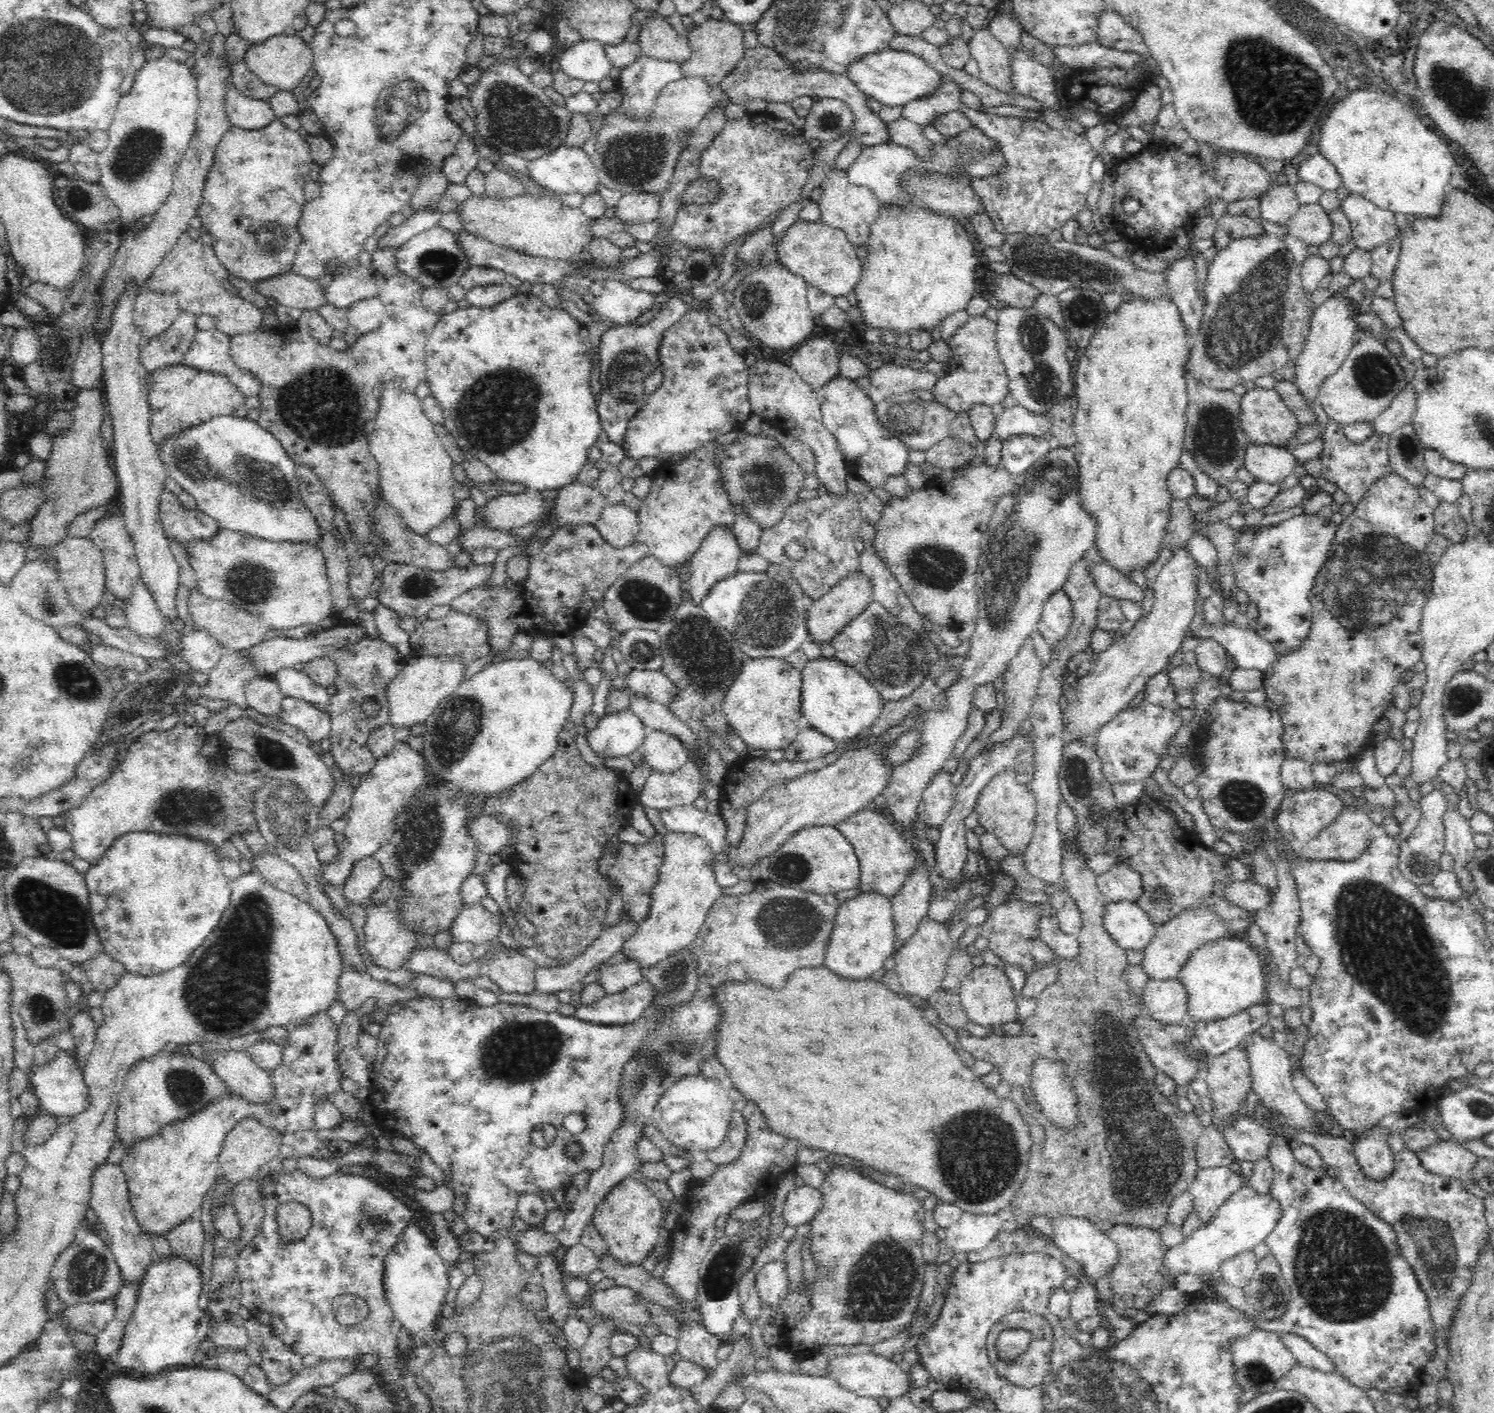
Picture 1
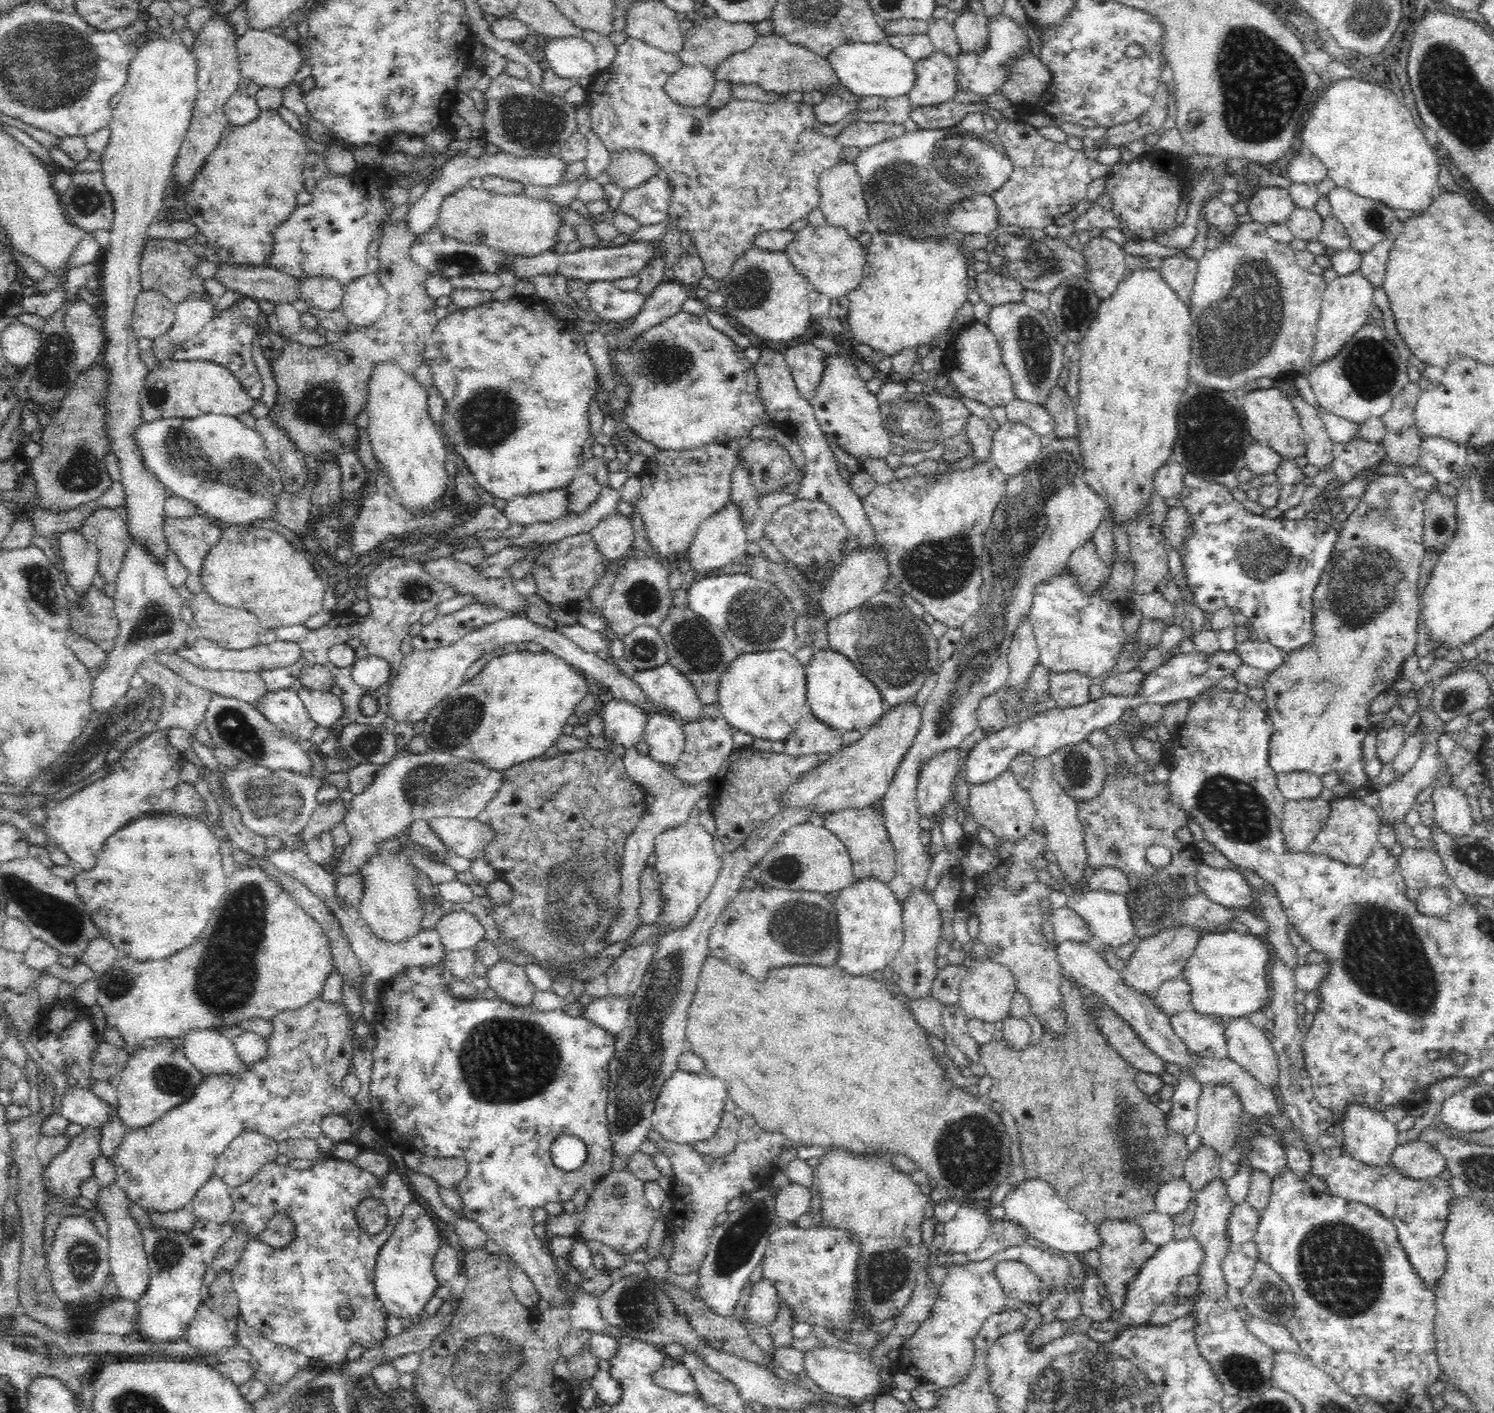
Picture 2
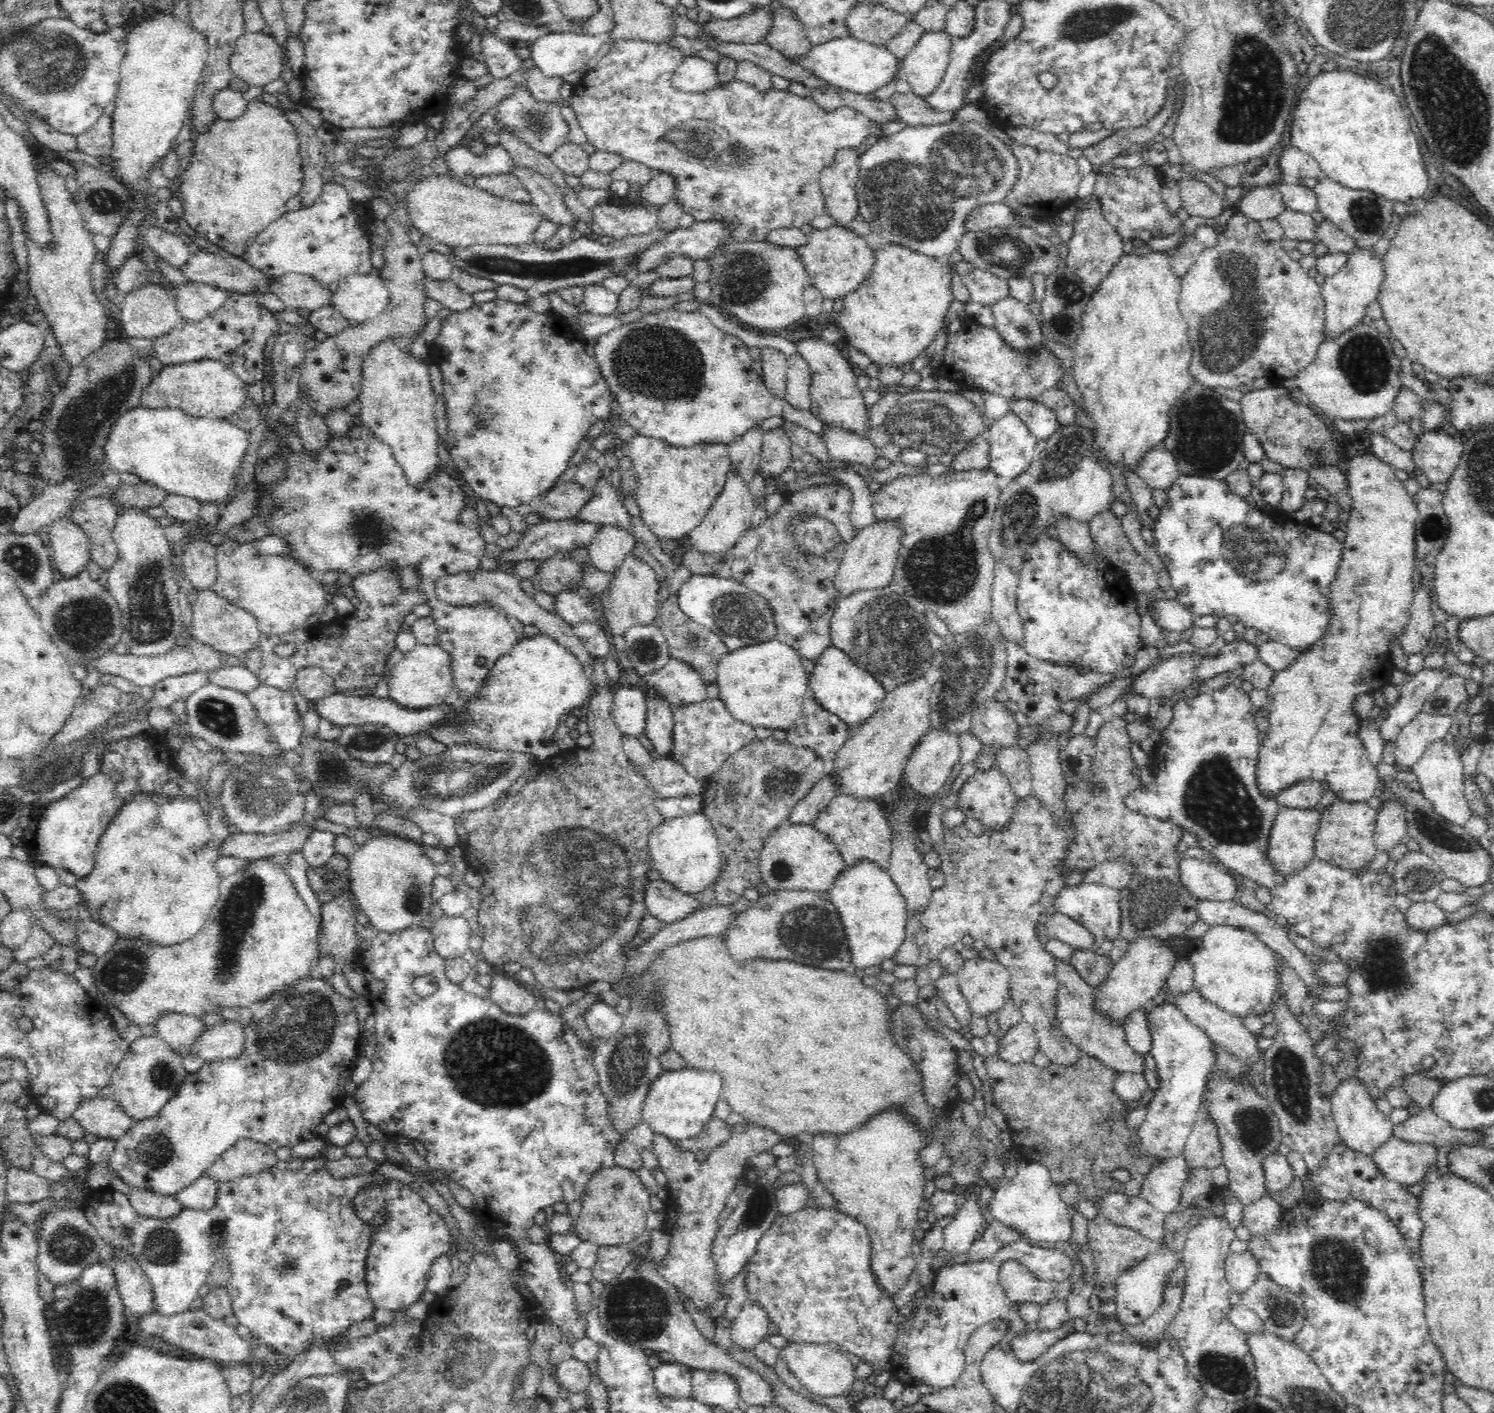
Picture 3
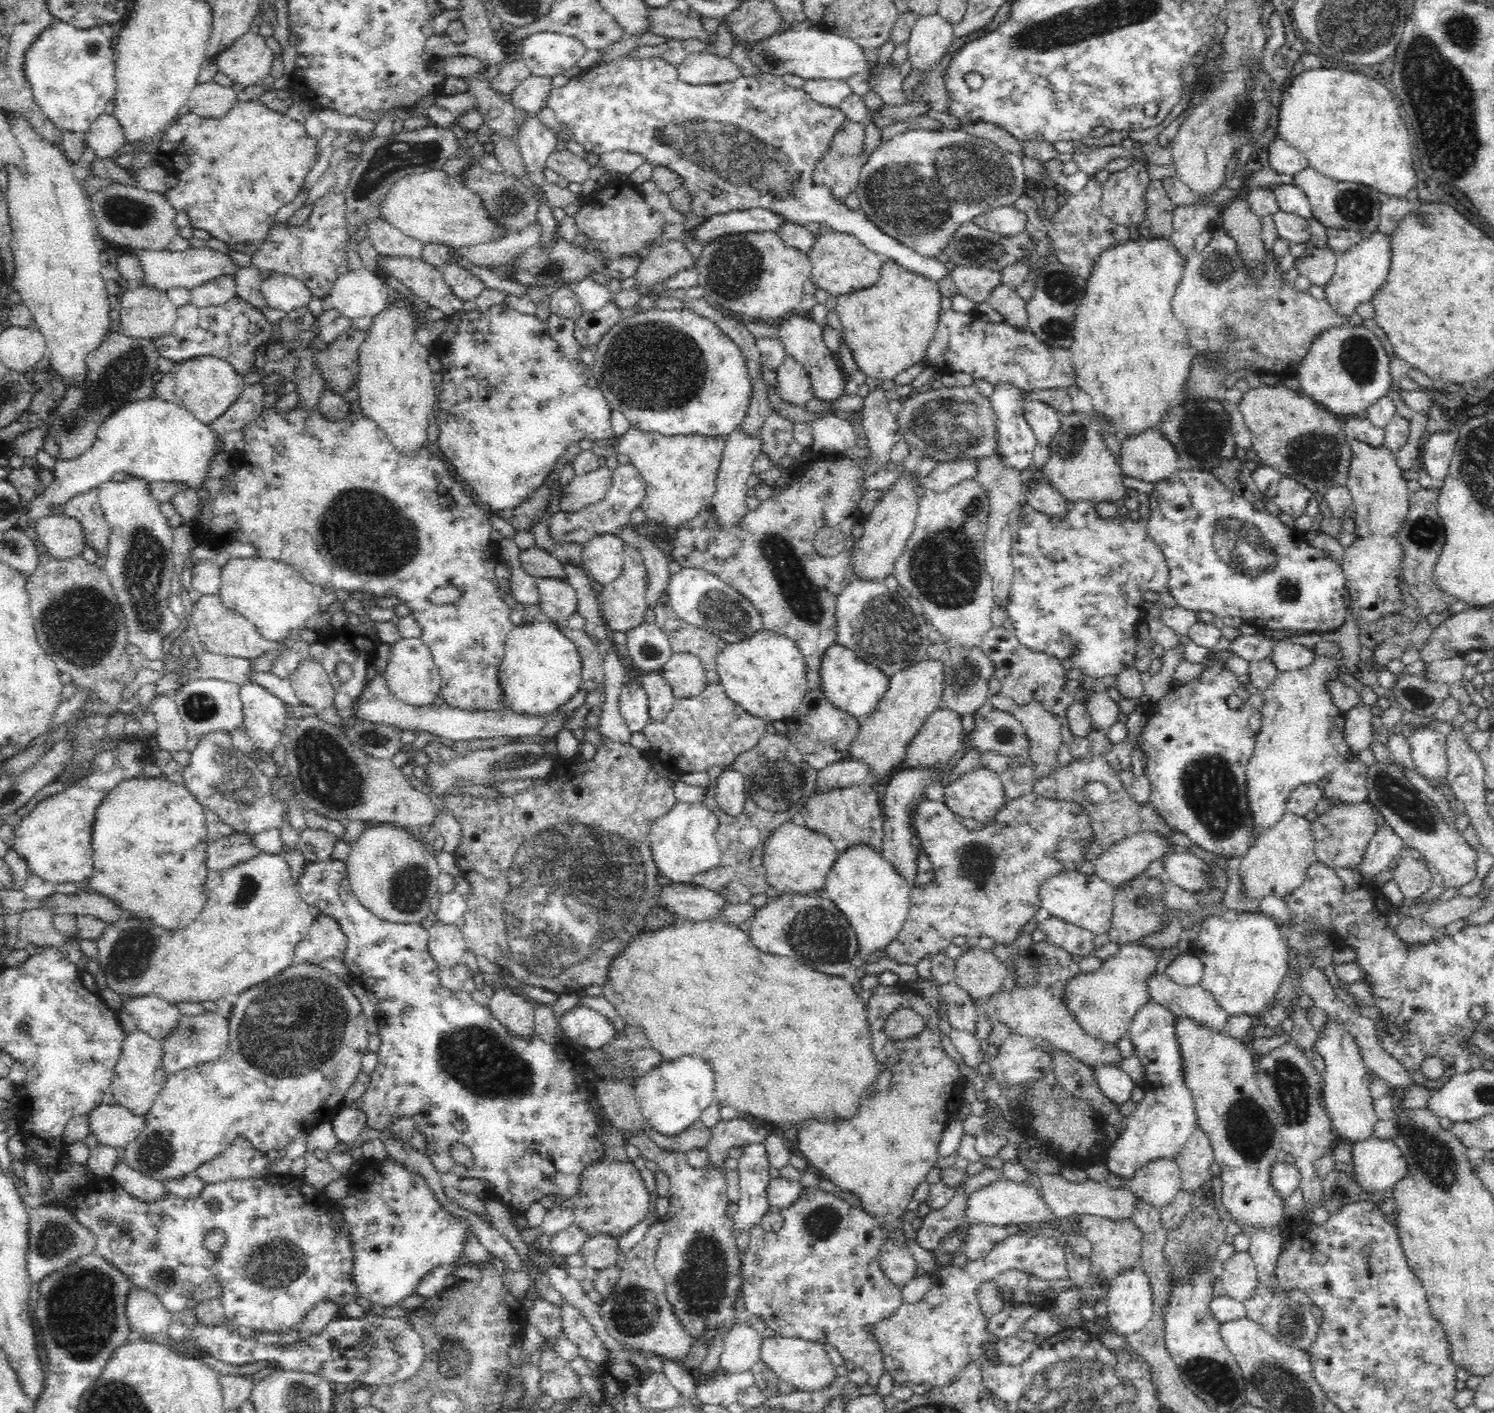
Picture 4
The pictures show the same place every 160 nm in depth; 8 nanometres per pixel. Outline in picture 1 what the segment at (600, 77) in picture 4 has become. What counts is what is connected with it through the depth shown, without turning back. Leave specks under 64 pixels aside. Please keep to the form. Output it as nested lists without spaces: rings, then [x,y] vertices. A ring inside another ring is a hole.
[[[642,54],[640,60],[636,60],[634,64],[630,64],[628,68],[622,68],[617,71],[617,75],[615,76],[617,88],[624,91],[621,105],[617,108],[626,108],[629,112],[633,112],[634,115],[646,115],[653,107],[658,94],[668,86],[668,84],[679,82],[684,78],[679,63],[656,60]],[[763,111],[762,113],[745,113],[742,118],[729,120],[722,130],[720,136],[716,136],[714,144],[702,154],[702,164],[700,164],[700,175],[704,177],[714,177],[724,188],[722,196],[714,203],[704,204],[704,206],[682,206],[676,215],[676,224],[662,237],[657,247],[648,253],[628,259],[626,266],[620,266],[618,270],[603,269],[596,264],[588,265],[587,270],[579,268],[580,261],[573,260],[576,272],[582,276],[596,281],[619,280],[623,283],[626,280],[638,278],[639,276],[654,276],[656,269],[661,265],[662,256],[669,255],[678,246],[686,245],[692,250],[704,249],[710,251],[716,257],[717,264],[722,262],[722,251],[730,242],[738,240],[739,236],[746,231],[758,228],[764,220],[768,220],[768,215],[775,210],[782,212],[786,207],[794,202],[800,202],[802,188],[806,184],[809,168],[813,165],[816,146],[804,138],[803,131],[790,122],[778,119],[772,114]],[[905,118],[889,122],[890,135],[894,143],[909,148],[921,162],[933,160],[936,143],[922,132],[922,127]]]

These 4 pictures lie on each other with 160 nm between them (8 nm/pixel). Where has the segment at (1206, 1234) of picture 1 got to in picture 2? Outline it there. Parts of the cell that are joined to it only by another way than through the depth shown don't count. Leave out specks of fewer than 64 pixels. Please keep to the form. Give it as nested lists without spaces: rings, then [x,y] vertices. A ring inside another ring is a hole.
[[[1244,1201],[1237,1204],[1229,1214],[1227,1220],[1226,1234],[1229,1240],[1230,1249],[1240,1249],[1242,1244],[1254,1240],[1261,1223],[1262,1213],[1258,1212],[1254,1205]],[[1190,1236],[1186,1240],[1168,1241],[1168,1244],[1159,1247],[1156,1254],[1146,1260],[1140,1274],[1130,1284],[1128,1296],[1126,1296],[1126,1306],[1122,1308],[1120,1318],[1116,1321],[1111,1319],[1110,1322],[1109,1320],[1104,1321],[1104,1324],[1100,1322],[1100,1328],[1115,1338],[1127,1327],[1148,1324],[1154,1307],[1167,1296],[1174,1294],[1182,1279],[1196,1275],[1198,1268],[1202,1268],[1205,1260],[1206,1249],[1198,1243],[1196,1237]]]

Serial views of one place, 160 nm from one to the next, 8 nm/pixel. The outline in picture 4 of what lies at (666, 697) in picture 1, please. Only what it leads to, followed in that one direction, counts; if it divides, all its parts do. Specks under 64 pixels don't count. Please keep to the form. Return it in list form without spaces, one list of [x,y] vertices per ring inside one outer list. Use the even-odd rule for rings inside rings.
[[[673,653],[661,673],[665,682],[672,687],[675,699],[696,699],[708,684],[701,660],[690,653]]]

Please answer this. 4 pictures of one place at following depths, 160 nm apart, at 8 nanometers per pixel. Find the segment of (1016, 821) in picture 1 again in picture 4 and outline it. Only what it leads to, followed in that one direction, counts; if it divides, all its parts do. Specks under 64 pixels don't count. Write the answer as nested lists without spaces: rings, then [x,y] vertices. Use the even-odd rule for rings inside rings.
[[[980,766],[944,787],[945,803],[959,819],[972,817],[988,824],[1008,801],[1002,782],[998,773]]]

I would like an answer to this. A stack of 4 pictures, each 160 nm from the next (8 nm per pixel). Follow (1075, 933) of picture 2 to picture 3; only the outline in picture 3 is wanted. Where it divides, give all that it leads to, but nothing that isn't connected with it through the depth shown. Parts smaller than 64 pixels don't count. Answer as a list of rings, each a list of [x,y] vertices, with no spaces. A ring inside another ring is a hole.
[[[1060,913],[1050,915],[1044,929],[1049,937],[1070,944],[1075,950],[1091,949],[1096,939],[1082,924]]]

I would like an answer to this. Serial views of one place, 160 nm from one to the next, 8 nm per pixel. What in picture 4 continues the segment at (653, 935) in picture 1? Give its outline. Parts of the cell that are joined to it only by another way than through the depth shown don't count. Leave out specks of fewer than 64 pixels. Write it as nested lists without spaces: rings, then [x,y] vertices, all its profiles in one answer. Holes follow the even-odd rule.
[[[702,802],[676,804],[650,828],[651,853],[662,879],[688,884],[696,874],[714,870],[722,860],[722,849],[716,838],[718,817]]]

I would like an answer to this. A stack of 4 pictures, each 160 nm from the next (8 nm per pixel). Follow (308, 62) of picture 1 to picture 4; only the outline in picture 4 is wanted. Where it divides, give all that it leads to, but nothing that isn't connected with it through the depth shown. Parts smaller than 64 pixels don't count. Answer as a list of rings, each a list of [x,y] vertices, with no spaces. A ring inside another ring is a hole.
[[[247,32],[228,50],[217,55],[218,71],[230,76],[236,83],[253,86],[271,74],[274,51],[268,47],[264,35]]]

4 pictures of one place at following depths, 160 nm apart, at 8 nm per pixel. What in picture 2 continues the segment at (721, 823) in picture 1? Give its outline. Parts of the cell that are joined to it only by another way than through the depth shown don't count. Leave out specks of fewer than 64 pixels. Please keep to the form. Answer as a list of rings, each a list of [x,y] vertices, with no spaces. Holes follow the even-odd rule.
[[[630,748],[625,750],[623,756],[623,763],[625,764],[629,777],[640,784],[645,792],[649,792],[653,796],[654,801],[649,802],[645,808],[645,813],[638,821],[636,828],[625,842],[625,849],[622,856],[621,864],[621,887],[618,893],[618,901],[620,901],[620,910],[612,922],[612,926],[608,928],[604,934],[604,943],[606,947],[620,944],[628,938],[632,939],[638,928],[644,925],[643,920],[639,916],[639,909],[641,903],[641,895],[639,891],[639,876],[640,871],[646,866],[646,860],[650,856],[650,852],[654,850],[654,842],[656,836],[666,830],[672,828],[680,828],[690,820],[690,814],[696,807],[696,802],[700,797],[708,795],[710,792],[709,781],[700,784],[694,784],[694,787],[687,786],[680,783],[673,777],[671,770],[673,766],[663,767],[661,764],[654,762],[647,754],[640,754],[638,749]]]

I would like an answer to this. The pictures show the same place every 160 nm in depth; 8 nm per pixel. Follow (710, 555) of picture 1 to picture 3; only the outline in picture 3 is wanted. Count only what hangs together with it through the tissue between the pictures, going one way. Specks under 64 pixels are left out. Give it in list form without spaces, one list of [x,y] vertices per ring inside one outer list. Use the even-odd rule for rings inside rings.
[[[732,468],[727,478],[728,483],[721,496],[718,496],[712,508],[706,513],[704,520],[689,534],[691,548],[698,553],[702,553],[702,555],[724,555],[730,553],[732,548],[736,546],[738,539],[751,526],[755,503],[749,487],[744,485],[742,476],[732,472]]]

